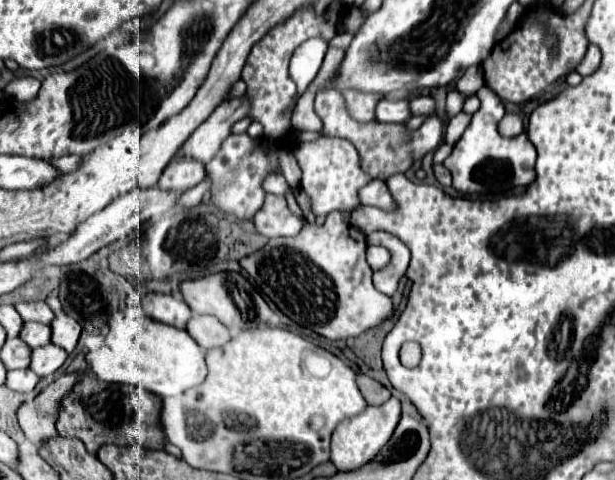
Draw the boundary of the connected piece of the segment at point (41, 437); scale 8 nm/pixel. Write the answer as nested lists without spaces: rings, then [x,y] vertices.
[[[62,374],[36,398],[20,404],[16,414],[20,428],[36,446],[50,436],[58,436],[54,430],[54,414],[58,414],[58,402],[70,392],[70,386],[74,386],[74,382],[80,382],[76,374]]]

